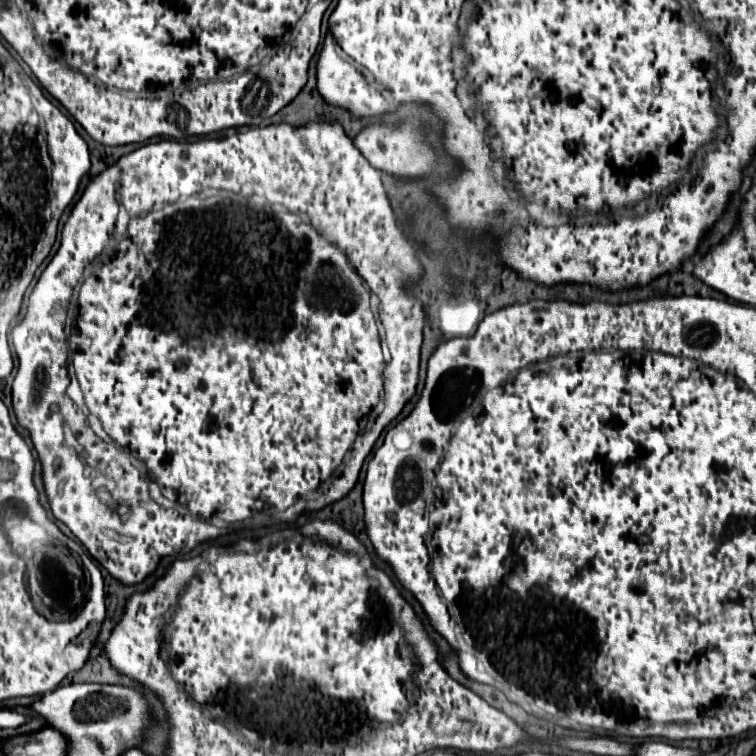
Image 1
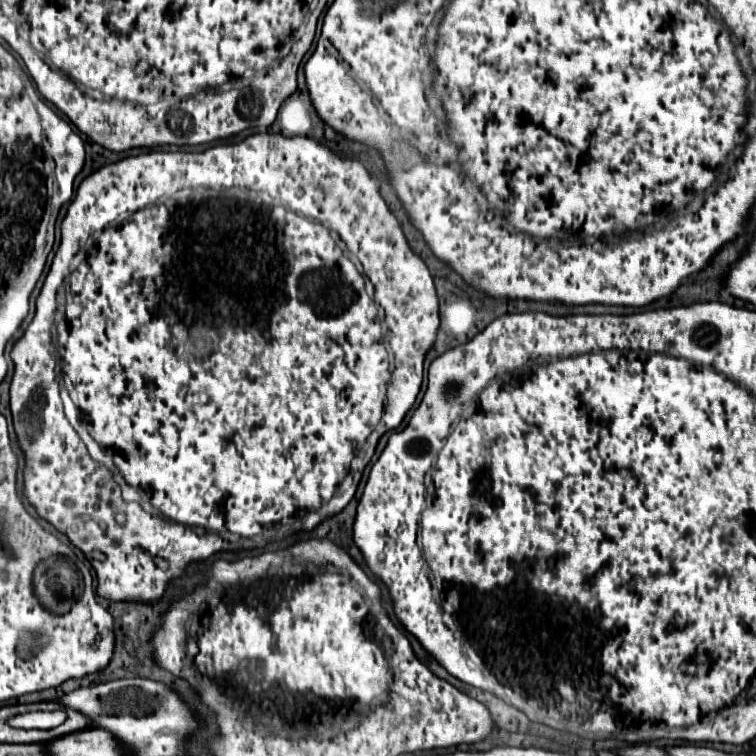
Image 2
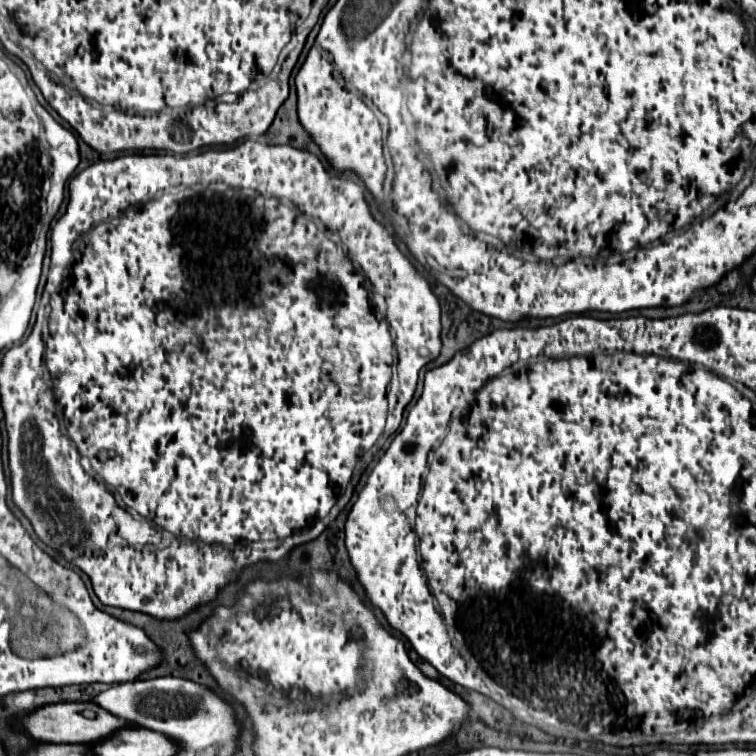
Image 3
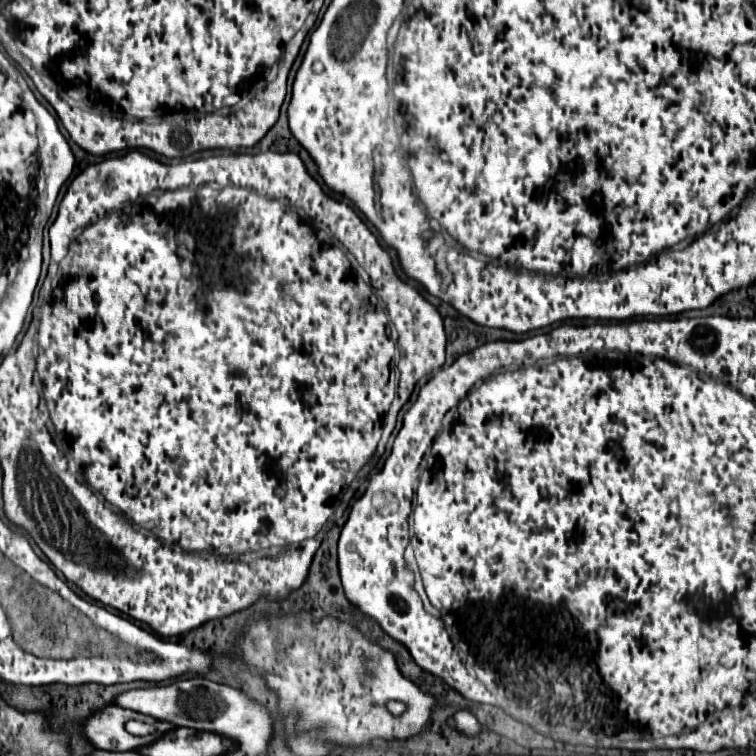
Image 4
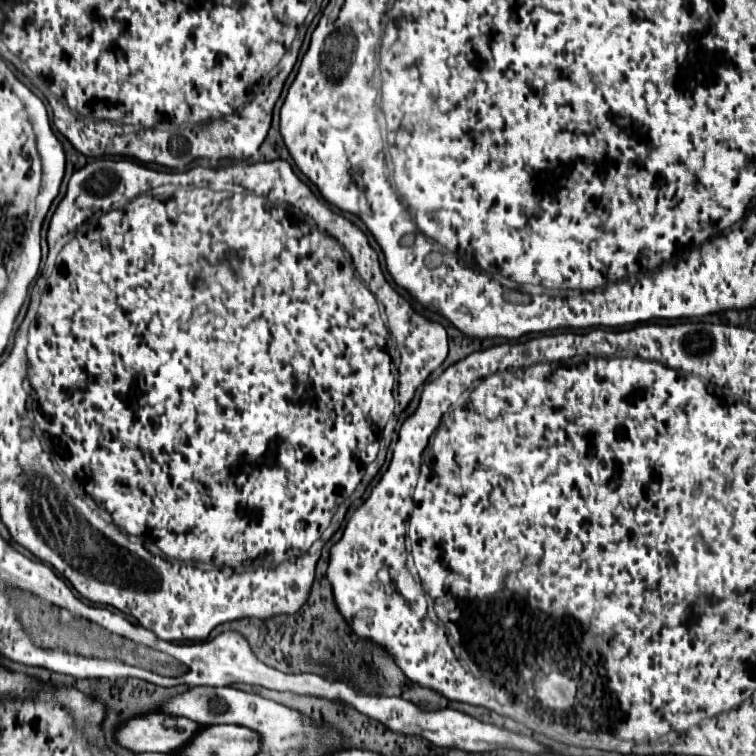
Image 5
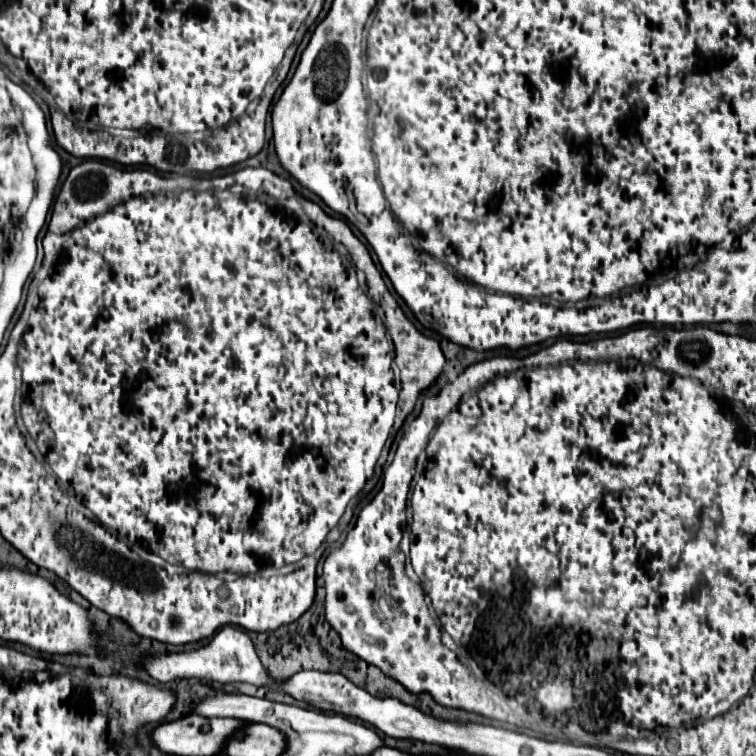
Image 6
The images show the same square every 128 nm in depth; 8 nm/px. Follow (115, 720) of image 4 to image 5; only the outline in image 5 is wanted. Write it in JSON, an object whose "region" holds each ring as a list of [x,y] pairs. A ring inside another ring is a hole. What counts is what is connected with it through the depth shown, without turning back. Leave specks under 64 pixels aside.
{"region":[[[162,712],[130,718],[116,732],[116,740],[118,744],[134,752],[170,754],[176,752],[176,748],[180,748],[180,744],[184,744],[184,740],[188,740],[192,732],[200,732],[200,728],[204,728],[182,716],[176,716],[174,728],[168,728],[166,718],[168,716]]]}

